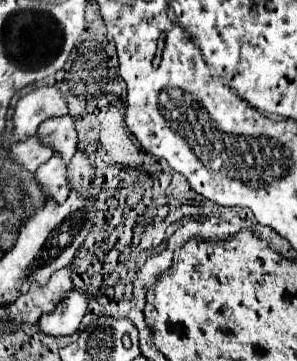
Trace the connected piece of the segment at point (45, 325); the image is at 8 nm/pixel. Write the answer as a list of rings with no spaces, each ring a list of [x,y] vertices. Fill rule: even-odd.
[[[70,291],[54,309],[54,313],[42,315],[38,327],[44,335],[50,337],[68,337],[74,335],[80,327],[80,321],[86,313],[88,297],[82,291]]]

